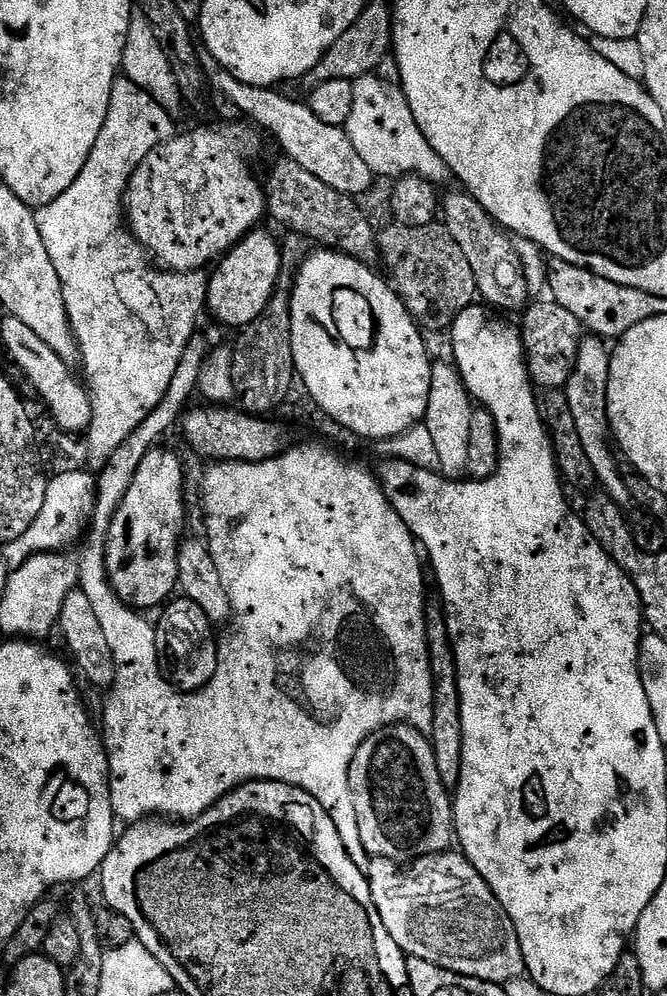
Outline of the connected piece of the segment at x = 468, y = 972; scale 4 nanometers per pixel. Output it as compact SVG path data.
M449 850L439 852L433 856L420 856L411 862L400 863L394 860L378 860L369 859L366 869L368 885L372 891L374 898L374 906L378 910L378 914L382 914L382 922L386 926L386 930L390 934L390 938L394 938L394 942L398 942L398 946L403 950L405 957L413 956L414 958L422 958L426 962L434 962L438 966L442 966L451 972L457 972L463 976L473 976L479 980L492 980L492 908L494 912L494 901L491 892L487 891L484 886L482 874L478 874L478 870L474 870L474 866L459 850Z

